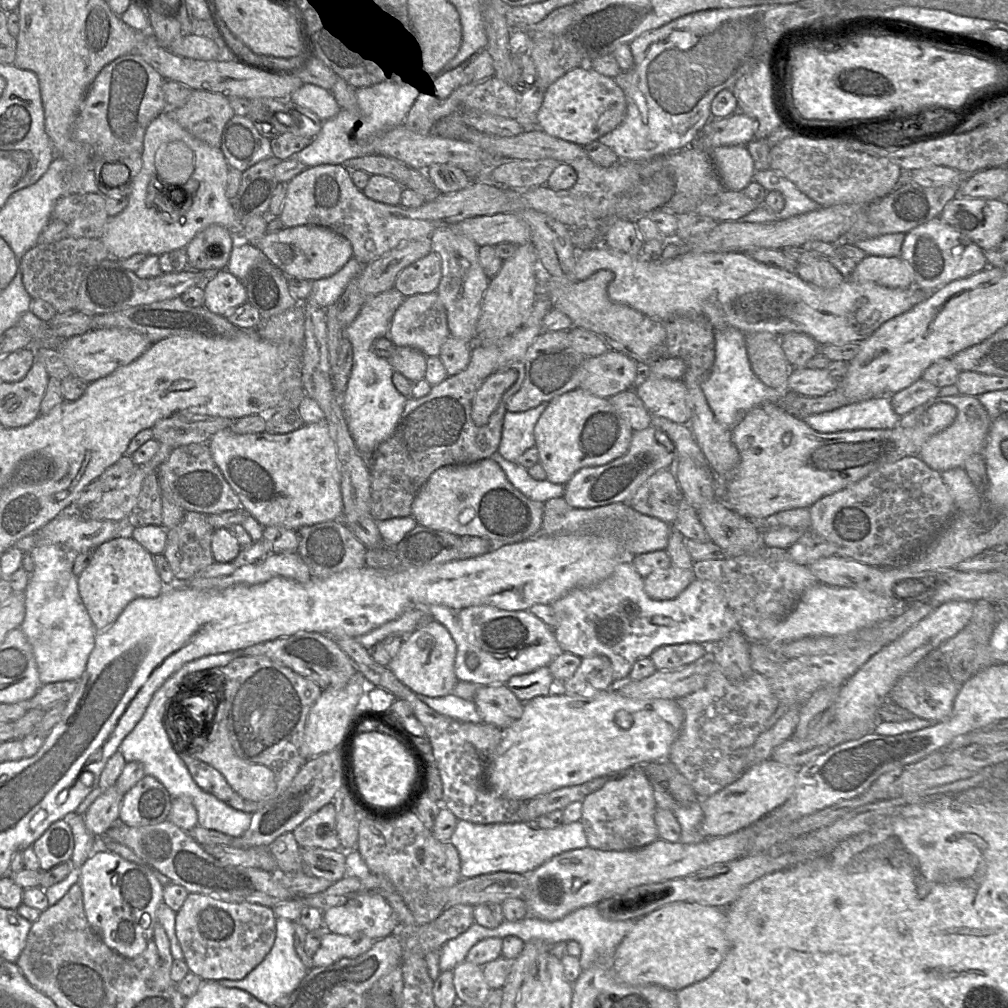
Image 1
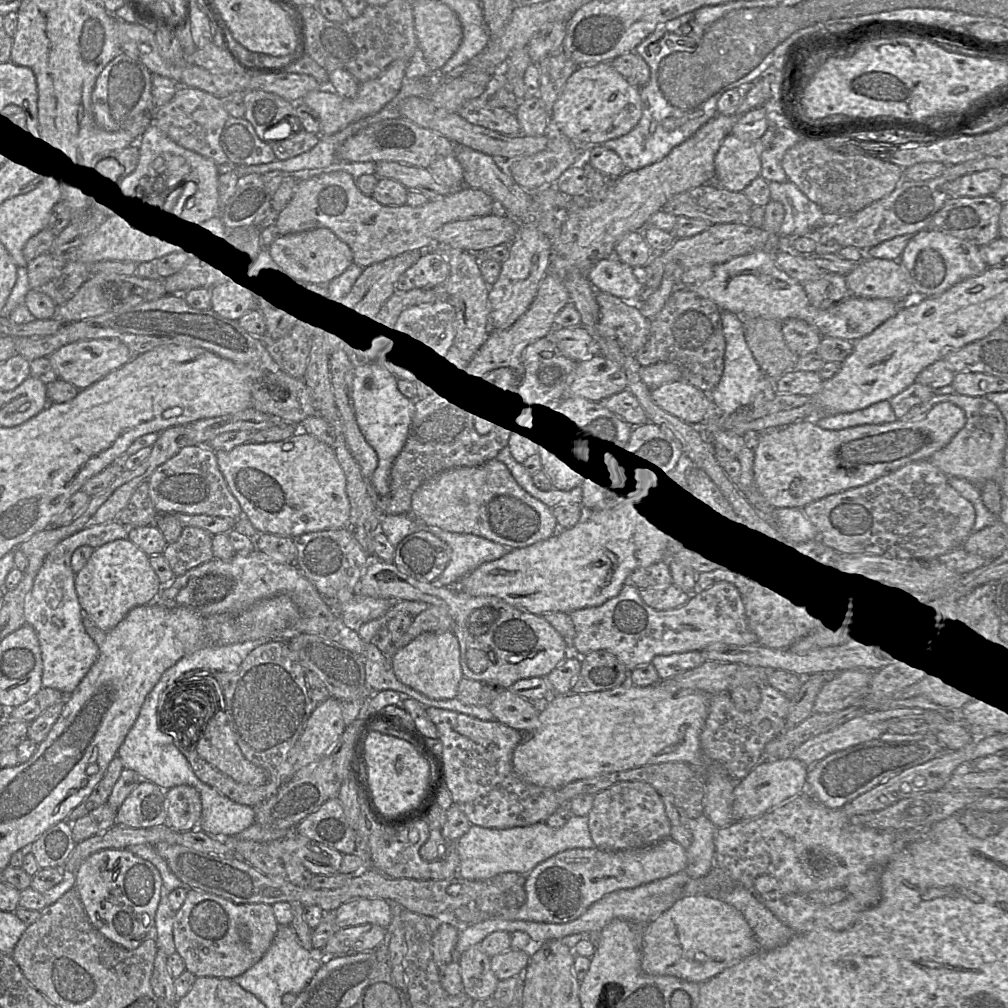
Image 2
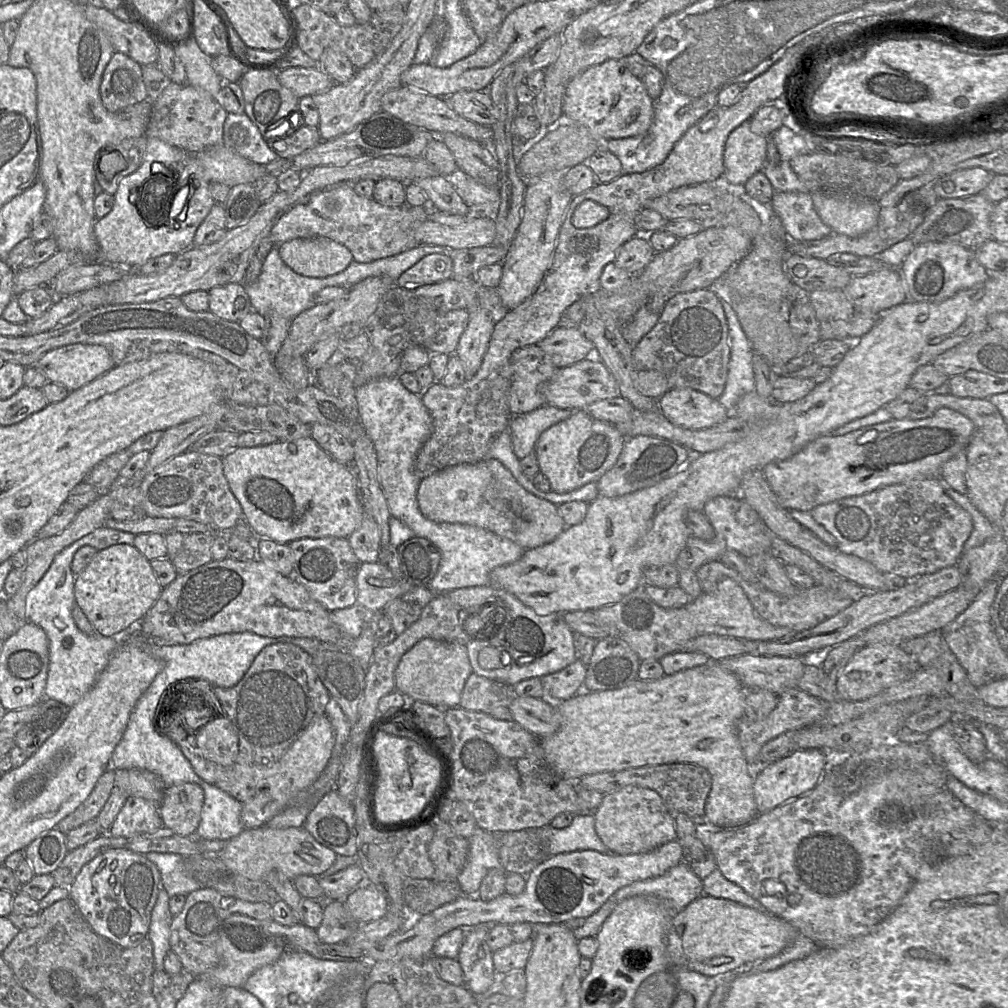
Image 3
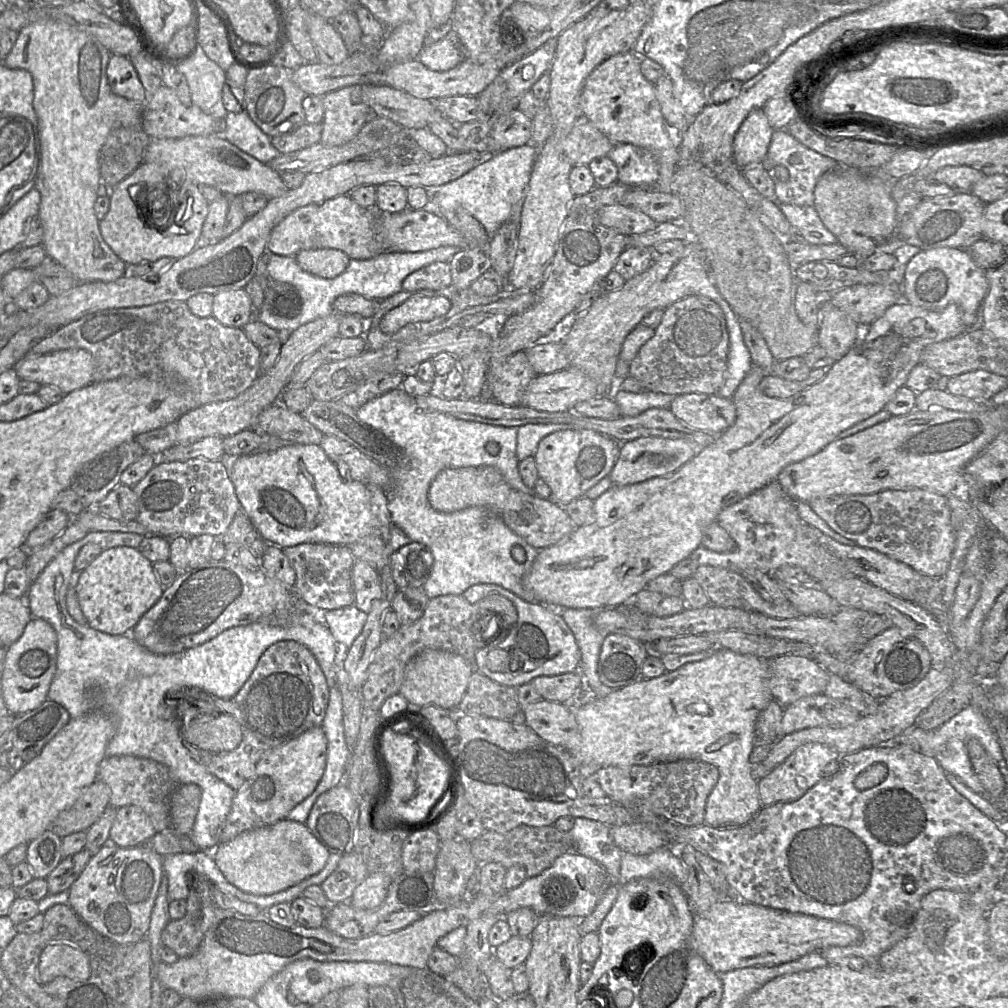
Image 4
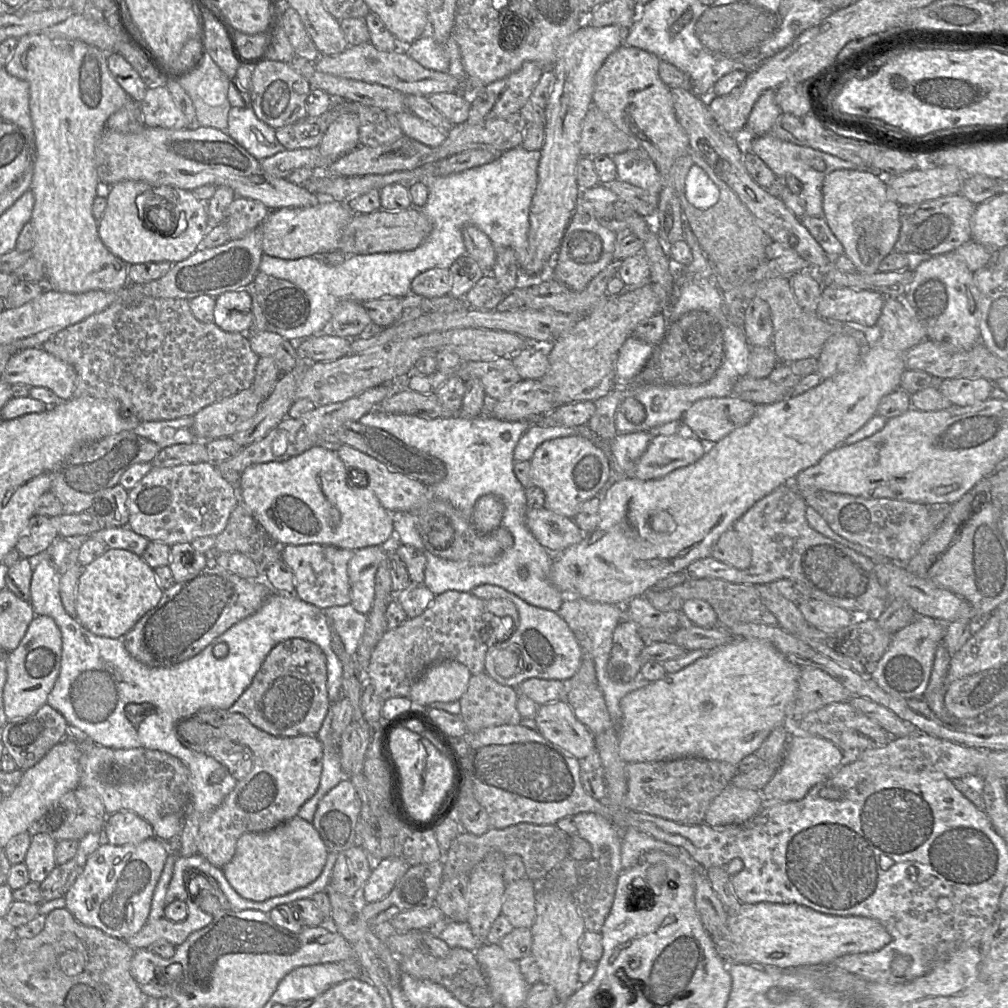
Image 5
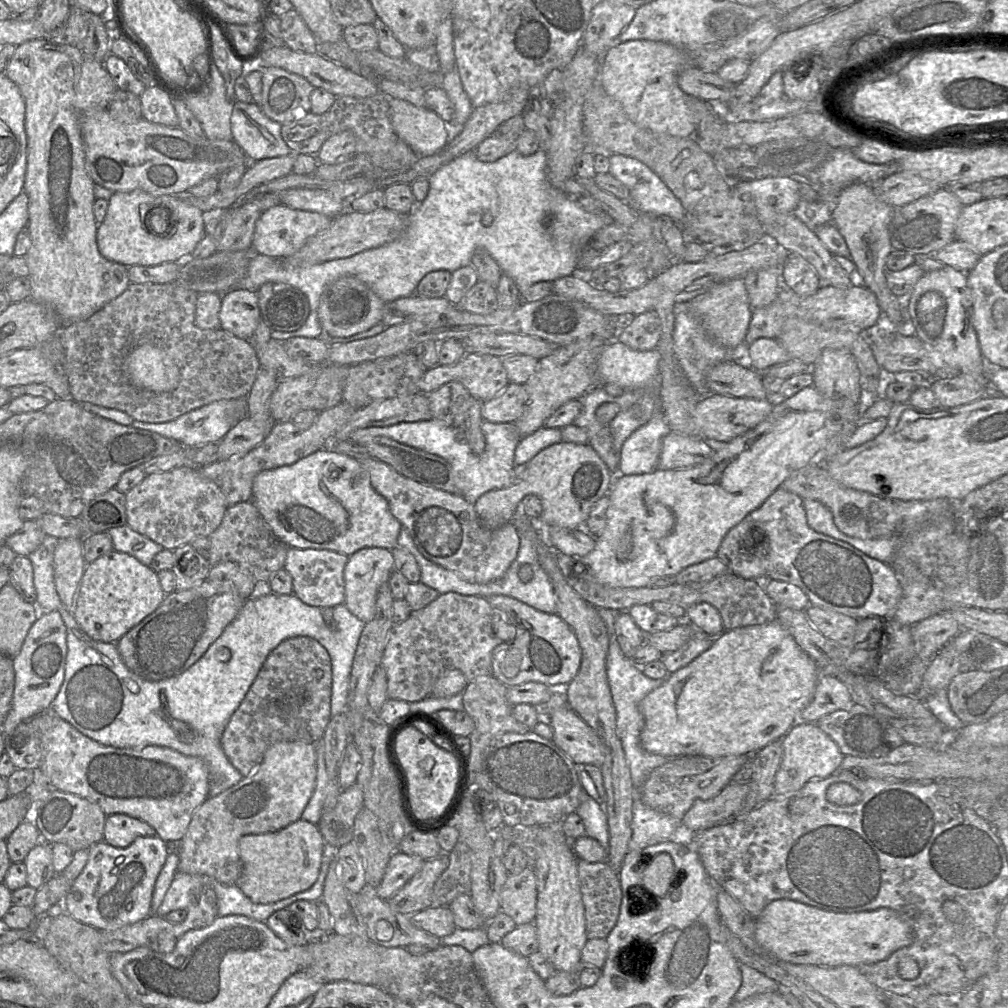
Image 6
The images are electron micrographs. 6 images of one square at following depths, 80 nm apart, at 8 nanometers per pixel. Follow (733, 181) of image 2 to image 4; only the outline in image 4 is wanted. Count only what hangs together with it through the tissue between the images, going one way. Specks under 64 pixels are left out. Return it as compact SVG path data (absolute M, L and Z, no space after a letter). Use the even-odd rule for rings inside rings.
M762 108L753 110L743 121L733 140L732 160L742 170L766 158L774 129Z

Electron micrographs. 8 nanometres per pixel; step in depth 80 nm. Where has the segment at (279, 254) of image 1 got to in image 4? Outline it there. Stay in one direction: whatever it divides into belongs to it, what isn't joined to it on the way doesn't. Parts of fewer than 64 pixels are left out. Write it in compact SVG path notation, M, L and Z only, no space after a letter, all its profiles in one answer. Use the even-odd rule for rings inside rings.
M323 248L302 250L295 259L306 272L321 278L334 278L345 271L350 257L341 250Z

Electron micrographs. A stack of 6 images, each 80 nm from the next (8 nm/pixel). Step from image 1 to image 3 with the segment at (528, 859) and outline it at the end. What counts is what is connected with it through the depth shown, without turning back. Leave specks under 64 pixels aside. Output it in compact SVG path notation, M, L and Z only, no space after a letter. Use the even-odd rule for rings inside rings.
M593 814L574 815L571 824L563 829L546 825L537 828L537 831L548 858L561 853L582 850L602 854L610 852L596 833ZM478 828L468 842L468 859L458 882L465 896L475 897L488 871L501 867L499 841L494 833Z

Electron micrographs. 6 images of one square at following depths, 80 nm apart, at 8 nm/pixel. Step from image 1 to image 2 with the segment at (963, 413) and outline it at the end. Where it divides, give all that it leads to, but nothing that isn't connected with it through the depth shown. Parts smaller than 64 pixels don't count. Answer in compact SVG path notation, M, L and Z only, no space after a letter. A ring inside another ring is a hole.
M960 394L936 395L919 406L910 409L901 419L903 421L920 421L938 403L951 402L961 408L966 417L964 427L942 449L936 451L929 461L947 476L968 480L979 487L988 480L998 480L1007 445L1006 423L998 407L985 396L967 396Z

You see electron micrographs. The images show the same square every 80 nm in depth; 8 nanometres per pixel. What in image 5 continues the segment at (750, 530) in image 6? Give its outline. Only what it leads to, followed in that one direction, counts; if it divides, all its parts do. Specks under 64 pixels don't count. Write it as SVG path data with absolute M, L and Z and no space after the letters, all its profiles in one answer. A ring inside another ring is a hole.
M733 528L721 534L711 556L740 570L751 564L751 552Z

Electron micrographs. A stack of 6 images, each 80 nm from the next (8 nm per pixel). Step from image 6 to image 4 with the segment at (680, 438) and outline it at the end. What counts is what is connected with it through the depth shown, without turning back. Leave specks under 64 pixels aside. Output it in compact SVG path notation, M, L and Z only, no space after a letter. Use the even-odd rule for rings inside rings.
M642 437L628 440L621 443L618 457L608 477L614 485L619 486L641 483L672 474L698 453L697 446L684 439Z

